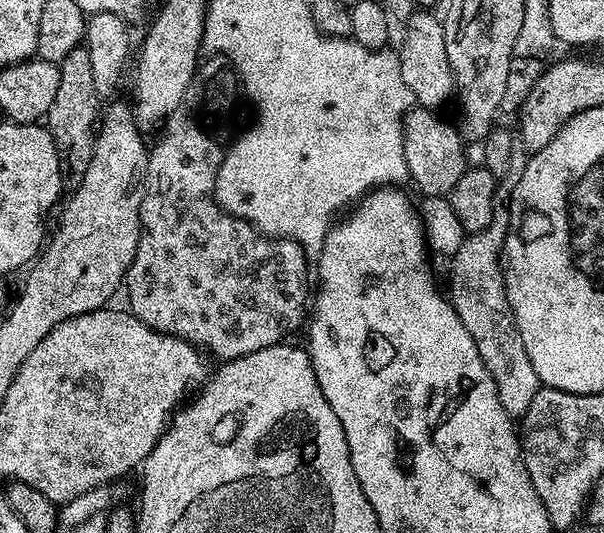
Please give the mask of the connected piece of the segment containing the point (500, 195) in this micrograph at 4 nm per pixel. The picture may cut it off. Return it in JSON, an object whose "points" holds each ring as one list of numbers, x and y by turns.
{"points":[[516,139,513,153,509,155,509,171,496,184,495,210,489,227,464,236,460,249,450,258,451,263,451,306,473,335,477,351,485,363,490,377,497,387,501,405,513,419,520,418,529,409,534,395,541,388,539,376,525,351,524,340,516,326,515,316,507,298,507,280,503,277,503,244,507,241,507,228,511,226,511,186,525,175,529,154,523,142]]}

